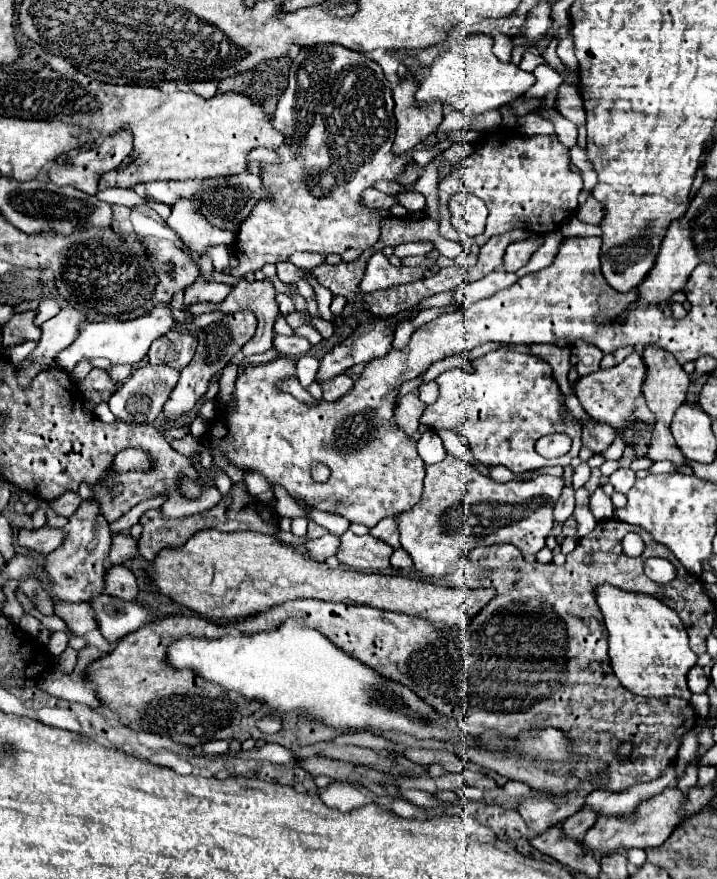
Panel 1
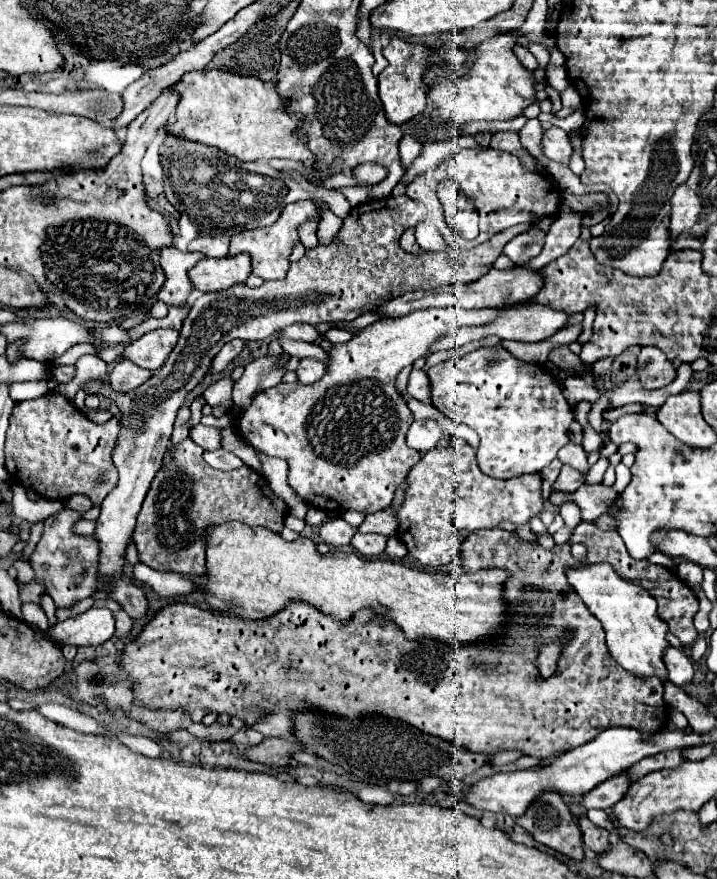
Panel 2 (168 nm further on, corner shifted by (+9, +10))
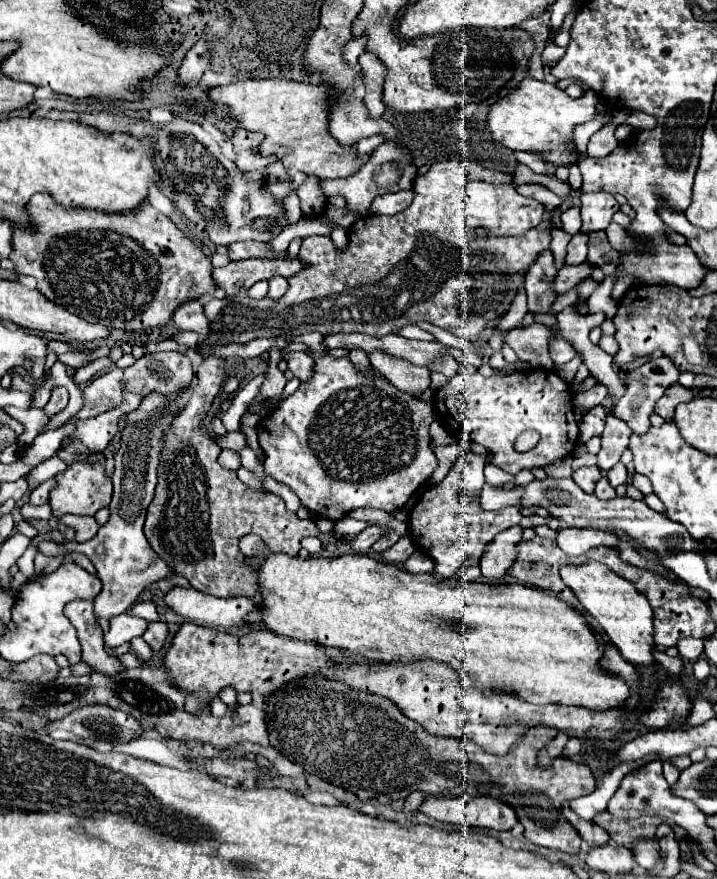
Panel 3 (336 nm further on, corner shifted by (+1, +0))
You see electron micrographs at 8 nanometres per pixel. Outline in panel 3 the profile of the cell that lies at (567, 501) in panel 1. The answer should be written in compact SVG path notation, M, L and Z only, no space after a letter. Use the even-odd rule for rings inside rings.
M583 466L573 472L573 480L583 488L583 492L589 492L589 494L593 494L595 484L601 478L603 478L603 472L599 466Z

